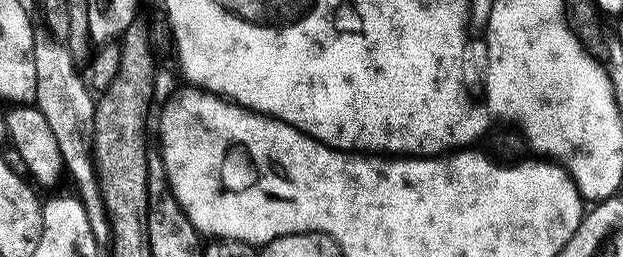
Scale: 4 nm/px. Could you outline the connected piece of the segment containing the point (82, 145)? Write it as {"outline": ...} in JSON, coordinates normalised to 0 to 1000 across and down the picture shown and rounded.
{"outline":[[[58,105],[53,226],[56,230],[55,416],[61,420],[66,444],[72,444],[72,475],[79,475],[79,494],[91,533],[91,568],[98,584],[106,681],[111,700],[114,685],[122,739],[127,743],[122,747],[124,770],[136,802],[136,833],[143,848],[143,879],[154,934],[170,938],[178,914],[178,879],[172,864],[172,825],[165,809],[159,700],[152,685],[149,634],[154,377],[136,331],[135,307],[127,304],[120,272],[124,241],[114,222],[106,167],[80,105]]]}

